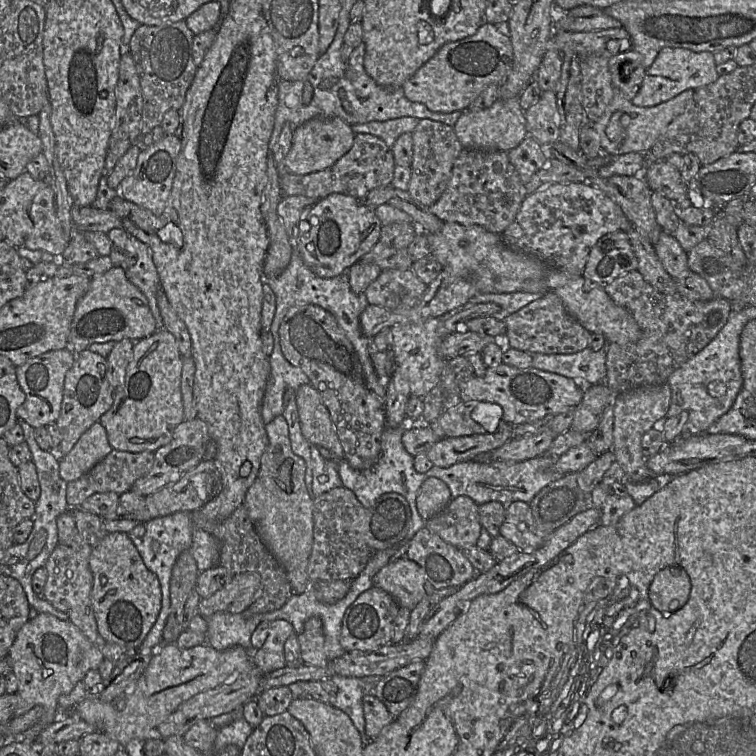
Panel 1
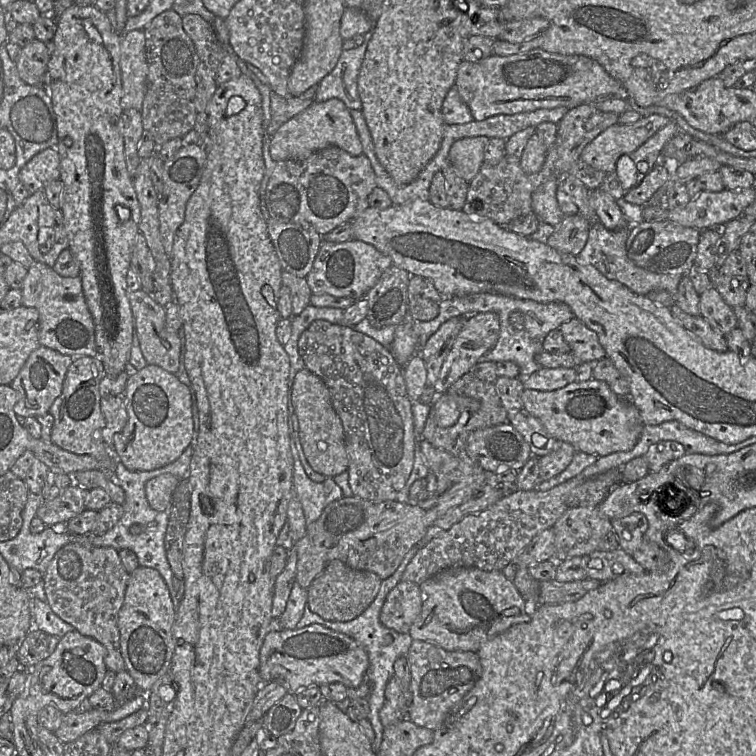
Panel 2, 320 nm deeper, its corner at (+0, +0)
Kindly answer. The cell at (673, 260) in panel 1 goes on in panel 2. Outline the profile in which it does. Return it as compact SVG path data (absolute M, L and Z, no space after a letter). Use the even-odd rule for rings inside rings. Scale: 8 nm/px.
M709 287L699 295L700 315L724 336L738 327L733 309L723 300L714 287Z

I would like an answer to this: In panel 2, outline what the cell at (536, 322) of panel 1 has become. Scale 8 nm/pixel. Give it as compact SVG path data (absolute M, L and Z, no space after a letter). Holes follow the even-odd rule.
M576 318L559 327L564 340L570 347L570 354L577 365L586 362L600 361L606 358L606 352L599 343L595 332L587 328Z

